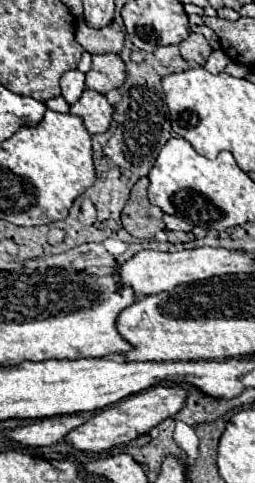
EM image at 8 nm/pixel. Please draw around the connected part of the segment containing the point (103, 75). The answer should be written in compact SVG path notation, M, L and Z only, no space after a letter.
M118 53L92 57L92 69L86 73L86 87L98 93L108 93L122 87L126 81L126 63Z

